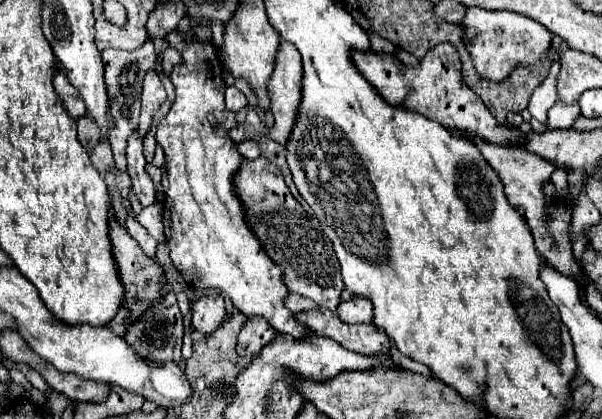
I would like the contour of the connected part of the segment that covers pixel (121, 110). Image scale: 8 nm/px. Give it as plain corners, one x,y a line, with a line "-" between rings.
145,41
135,51
119,51
119,49
105,49
101,51
103,65
105,65
105,85
107,85
107,95
111,97
111,115
115,117
115,129
111,131
109,143
113,149
113,159
119,169
127,169
127,157
125,157
125,147
127,147
127,133
131,129
137,129
139,121
139,109
141,109
141,81
143,75
149,69
155,69
157,65
157,53
153,47
153,41

